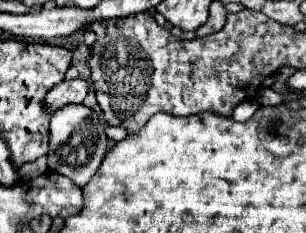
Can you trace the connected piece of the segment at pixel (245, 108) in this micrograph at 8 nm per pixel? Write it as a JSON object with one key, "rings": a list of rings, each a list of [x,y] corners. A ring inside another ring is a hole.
{"rings":[[[241,101],[233,109],[233,117],[231,119],[235,119],[235,121],[247,121],[257,109],[259,109],[259,103],[257,101]]]}

